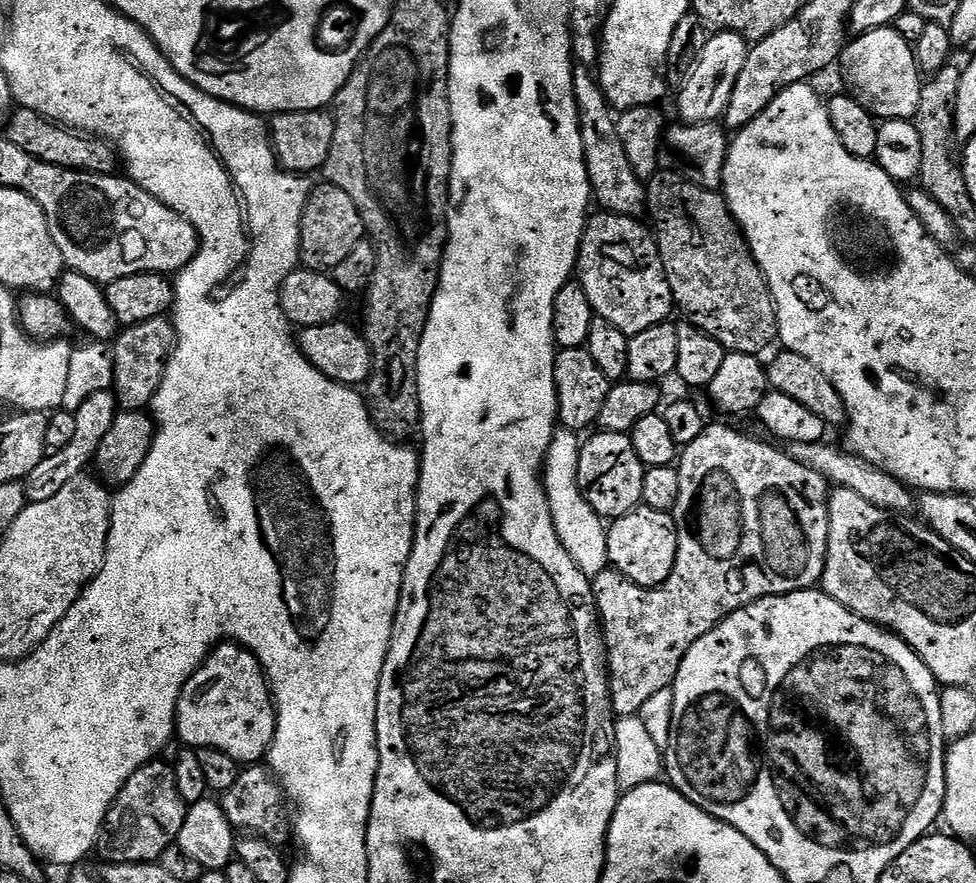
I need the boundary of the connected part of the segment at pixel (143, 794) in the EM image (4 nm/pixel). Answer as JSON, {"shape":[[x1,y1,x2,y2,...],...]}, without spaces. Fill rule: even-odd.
{"shape":[[157,758,151,760,149,764,146,764,139,768,135,774,133,774,128,781,122,786,122,790,118,794,118,798,112,804,111,810,108,811,108,818,106,821,106,832,107,835,112,835,112,856,111,859,118,864,151,864,159,861,161,854,164,853,168,848,173,847,180,839,180,831,182,830,182,822,186,822,186,814,189,810,189,805,185,804,184,799,178,794,178,782,174,778,174,770,172,764,166,762,163,764,163,759]]}

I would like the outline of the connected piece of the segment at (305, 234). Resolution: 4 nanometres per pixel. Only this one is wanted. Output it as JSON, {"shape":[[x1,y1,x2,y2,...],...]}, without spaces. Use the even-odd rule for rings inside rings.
{"shape":[[327,182,317,183,308,196,300,223,300,264,315,272,331,274,334,266,344,261,365,236,362,214,358,214,350,194]]}

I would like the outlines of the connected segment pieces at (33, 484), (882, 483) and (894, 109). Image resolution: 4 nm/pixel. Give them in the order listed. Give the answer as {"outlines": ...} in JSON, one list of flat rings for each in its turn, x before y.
{"outlines":[[[111,391,91,394,90,398,78,407,75,412,76,430,74,430,73,440,64,449,58,450,58,454,45,455,44,460,38,462,38,466,34,466,34,470,30,470,28,477,22,481,30,504,46,502,46,498,54,498,54,494,58,494,58,490,62,490,62,486,66,486,70,478,81,475,87,469,84,467,95,461,96,451,102,443,102,438,106,437,106,432,110,429,117,413,118,405]],[[823,441,794,443,789,445,788,453,796,461,800,461,808,468,822,474,831,485,850,489,860,498,866,499,866,502,878,506,879,509,886,509,887,512,894,512,897,515,909,515,915,509,916,500,913,491,907,485,901,483,898,479,894,479,888,472,868,464,855,453,843,449,840,451,827,444]],[[892,26,859,33,855,39,853,44,845,43,838,61,839,67,844,67,847,91,881,121,912,120,920,111,922,91,922,71,913,45]]]}

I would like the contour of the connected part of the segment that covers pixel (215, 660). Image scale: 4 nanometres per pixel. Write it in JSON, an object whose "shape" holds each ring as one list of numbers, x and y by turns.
{"shape":[[231,642,216,645,180,691,175,731,179,743,193,750,222,750,241,766,256,766,272,749,275,733,276,706,256,655]]}

